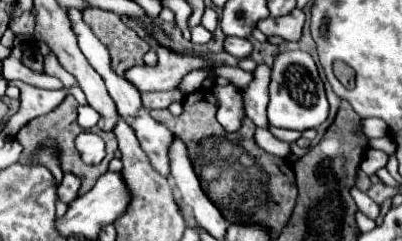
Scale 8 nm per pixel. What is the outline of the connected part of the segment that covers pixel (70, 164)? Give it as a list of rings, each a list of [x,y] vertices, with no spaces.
[[[67,97],[55,111],[51,111],[51,113],[47,113],[47,115],[41,115],[41,117],[37,117],[37,119],[33,119],[33,121],[29,121],[29,123],[17,133],[17,141],[23,145],[23,153],[21,153],[21,159],[19,159],[19,161],[33,165],[33,161],[29,159],[29,155],[37,149],[37,145],[39,145],[45,137],[53,137],[53,139],[61,145],[61,167],[63,167],[63,171],[75,173],[75,175],[81,179],[81,191],[79,191],[79,195],[85,195],[85,193],[91,189],[91,185],[97,181],[97,177],[107,171],[107,165],[109,165],[109,161],[113,159],[113,153],[115,153],[117,139],[115,139],[113,133],[103,133],[103,131],[99,131],[99,129],[93,129],[97,135],[103,135],[105,145],[107,145],[107,157],[105,157],[99,165],[85,165],[85,163],[81,161],[81,157],[79,157],[79,151],[75,149],[75,137],[83,131],[83,129],[79,127],[79,123],[77,123],[77,111],[75,111],[77,105],[79,105],[79,103],[75,101],[75,97]]]

